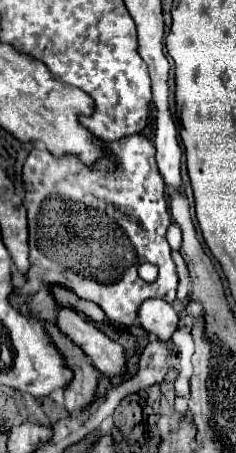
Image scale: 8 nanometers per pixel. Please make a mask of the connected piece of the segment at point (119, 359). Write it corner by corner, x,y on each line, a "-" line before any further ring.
61,309
57,317
57,325
63,333
67,333
73,343
77,343
93,361
93,365
109,377
125,373
125,351
119,343
111,341
105,333
101,333
93,323
85,321
71,309

